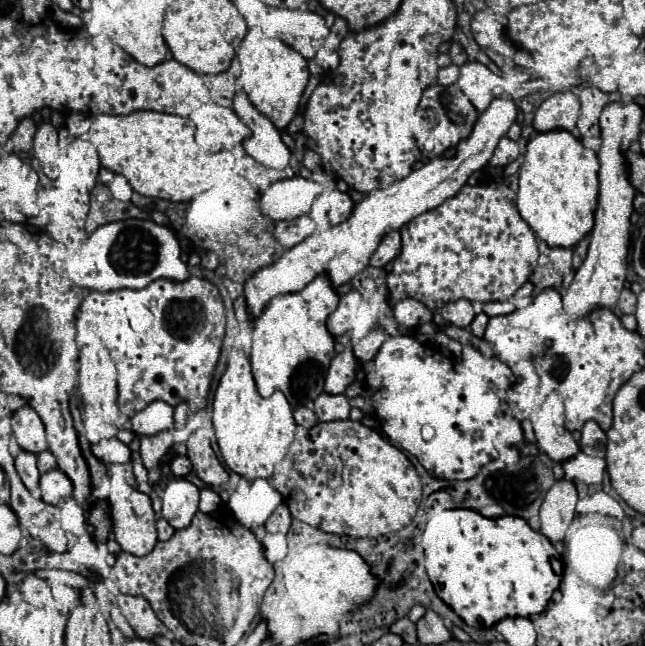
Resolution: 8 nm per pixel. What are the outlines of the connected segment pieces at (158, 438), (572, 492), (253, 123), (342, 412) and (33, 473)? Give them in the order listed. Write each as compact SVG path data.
M162 431L158 435L144 435L140 439L140 457L146 465L148 471L156 471L160 457L166 455L172 449L174 441L172 441L172 433L170 431Z
M558 479L546 493L546 499L540 509L540 521L542 521L540 531L552 543L564 539L564 533L576 515L574 511L576 503L578 503L578 489L574 481Z
M238 91L234 97L234 111L236 115L250 127L252 137L246 139L242 145L250 157L254 157L264 167L272 169L286 169L290 161L290 151L280 139L280 131L272 125L268 117L264 117L244 95Z
M322 393L314 401L314 413L320 423L344 421L350 417L350 403L344 395L326 395Z
M20 451L14 465L16 465L16 471L18 471L22 483L28 489L34 489L38 485L38 479L40 479L40 473L36 469L36 455L30 451Z

